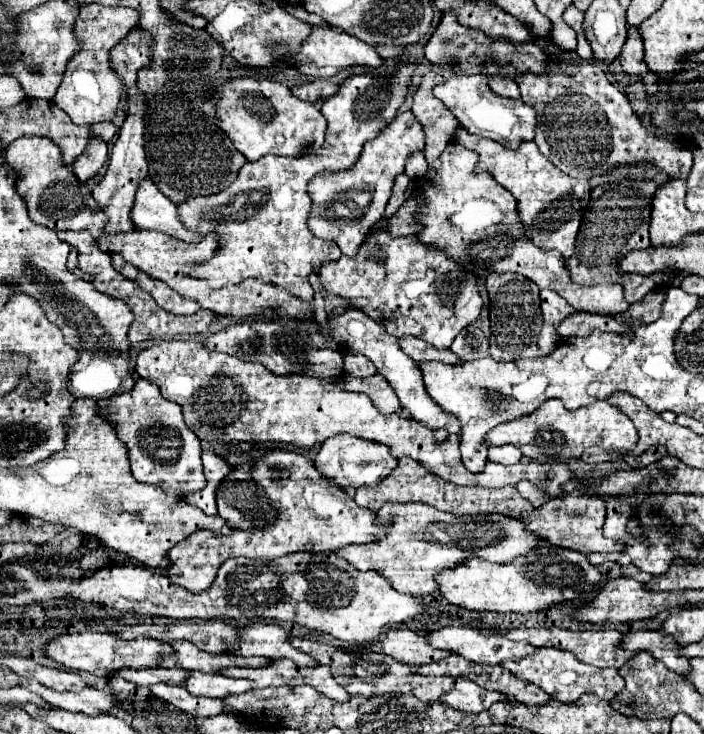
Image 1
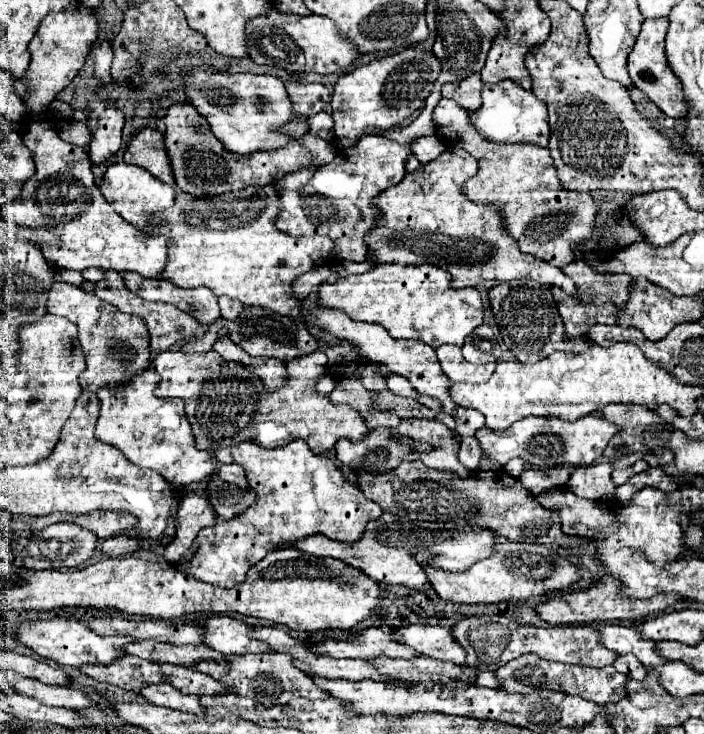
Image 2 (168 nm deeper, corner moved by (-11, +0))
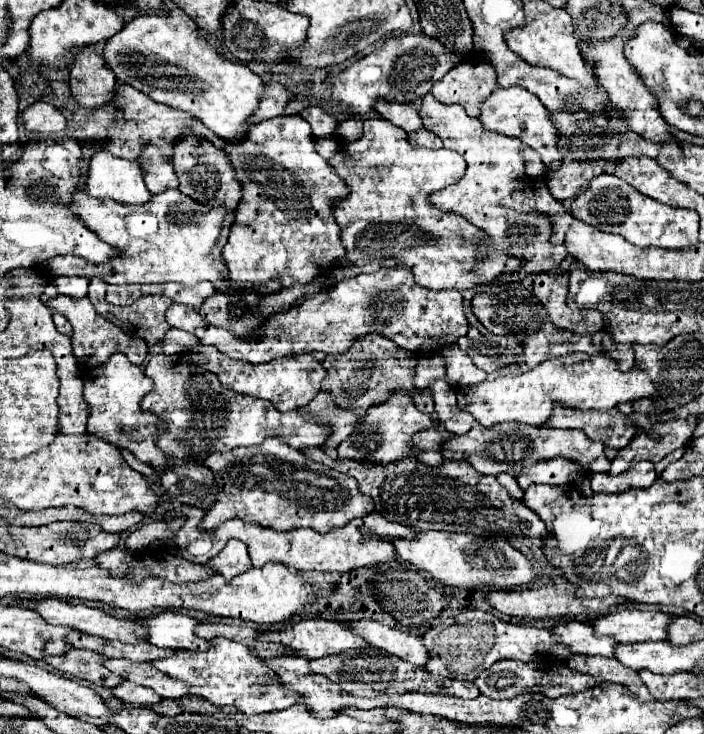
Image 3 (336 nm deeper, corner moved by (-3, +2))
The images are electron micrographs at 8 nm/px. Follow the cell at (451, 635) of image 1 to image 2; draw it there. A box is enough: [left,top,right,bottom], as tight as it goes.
[391,625,465,665]

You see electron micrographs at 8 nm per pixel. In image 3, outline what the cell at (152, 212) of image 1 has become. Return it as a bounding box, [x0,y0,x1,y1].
[85,151,151,205]

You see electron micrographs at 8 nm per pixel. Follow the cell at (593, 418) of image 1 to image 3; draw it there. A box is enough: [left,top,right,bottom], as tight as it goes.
[443,423,611,475]

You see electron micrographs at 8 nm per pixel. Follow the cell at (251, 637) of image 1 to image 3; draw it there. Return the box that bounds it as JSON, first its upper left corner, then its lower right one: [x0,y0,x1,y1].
[141,611,211,651]

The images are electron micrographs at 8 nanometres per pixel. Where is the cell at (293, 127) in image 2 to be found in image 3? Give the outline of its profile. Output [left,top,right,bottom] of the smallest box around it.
[223,115,347,287]

